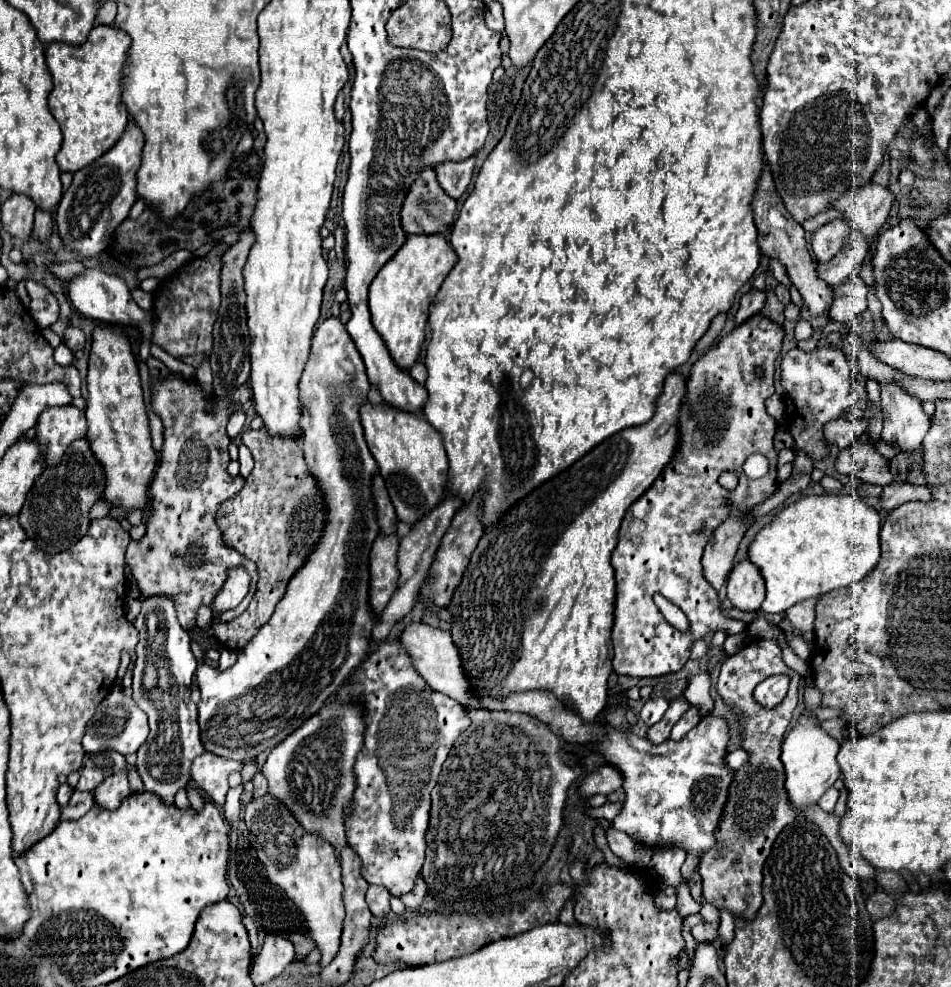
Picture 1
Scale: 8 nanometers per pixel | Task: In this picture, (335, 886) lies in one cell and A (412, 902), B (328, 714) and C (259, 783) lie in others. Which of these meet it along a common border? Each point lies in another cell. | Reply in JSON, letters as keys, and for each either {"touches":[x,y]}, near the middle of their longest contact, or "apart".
{"A":"apart","B":{"touches":[301,824]},"C":{"touches":[258,797]}}

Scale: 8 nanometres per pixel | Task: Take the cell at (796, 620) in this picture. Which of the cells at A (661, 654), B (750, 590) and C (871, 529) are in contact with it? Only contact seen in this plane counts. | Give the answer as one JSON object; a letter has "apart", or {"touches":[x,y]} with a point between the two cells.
{"A":"apart","B":"apart","C":{"touches":[802,601]}}

